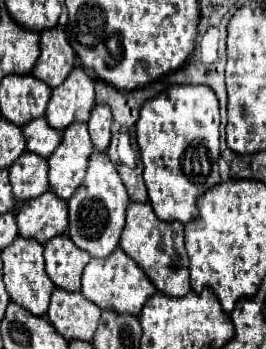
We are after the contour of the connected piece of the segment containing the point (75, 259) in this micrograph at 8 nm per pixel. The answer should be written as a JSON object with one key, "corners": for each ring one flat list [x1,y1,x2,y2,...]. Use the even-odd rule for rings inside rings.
{"corners":[[58,235,44,245,46,273,56,283,56,287,66,291,80,291,82,271,90,261,86,251,74,247,68,235]]}

